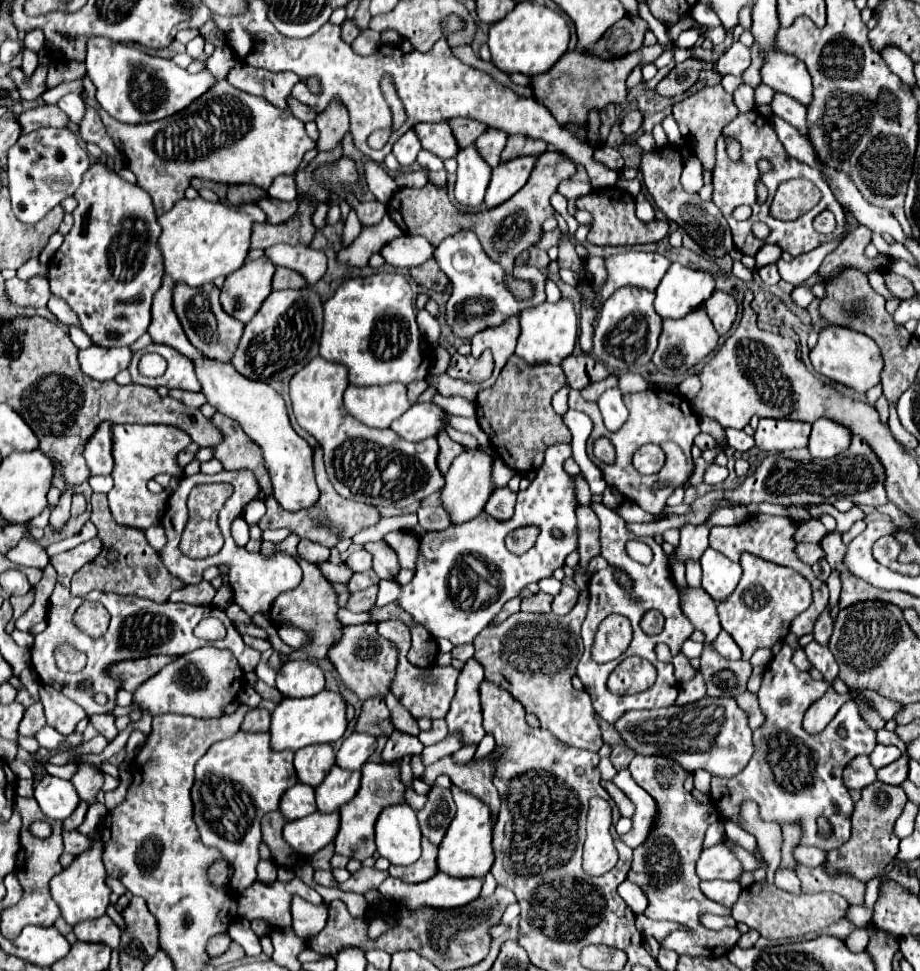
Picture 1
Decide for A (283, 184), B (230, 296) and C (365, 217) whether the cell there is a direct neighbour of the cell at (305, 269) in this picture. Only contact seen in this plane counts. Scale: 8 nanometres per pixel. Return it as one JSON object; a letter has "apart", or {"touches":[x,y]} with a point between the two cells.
{"A":"apart","B":{"touches":[270,260]},"C":"apart"}

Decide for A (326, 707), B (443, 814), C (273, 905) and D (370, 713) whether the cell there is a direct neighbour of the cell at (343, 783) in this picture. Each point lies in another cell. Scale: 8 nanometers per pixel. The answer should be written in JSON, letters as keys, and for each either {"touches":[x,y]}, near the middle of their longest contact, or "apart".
{"A":"apart","B":"apart","C":"apart","D":"apart"}

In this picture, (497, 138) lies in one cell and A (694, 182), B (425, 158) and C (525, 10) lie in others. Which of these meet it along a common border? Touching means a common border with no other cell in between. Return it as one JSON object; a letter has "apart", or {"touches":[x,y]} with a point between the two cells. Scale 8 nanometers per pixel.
{"A":"apart","B":"apart","C":"apart"}

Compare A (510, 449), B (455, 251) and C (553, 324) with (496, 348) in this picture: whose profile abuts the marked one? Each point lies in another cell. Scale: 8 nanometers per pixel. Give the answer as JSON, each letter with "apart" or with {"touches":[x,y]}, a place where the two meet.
{"A":{"touches":[501,370]},"B":{"touches":[494,326]},"C":{"touches":[518,335]}}

